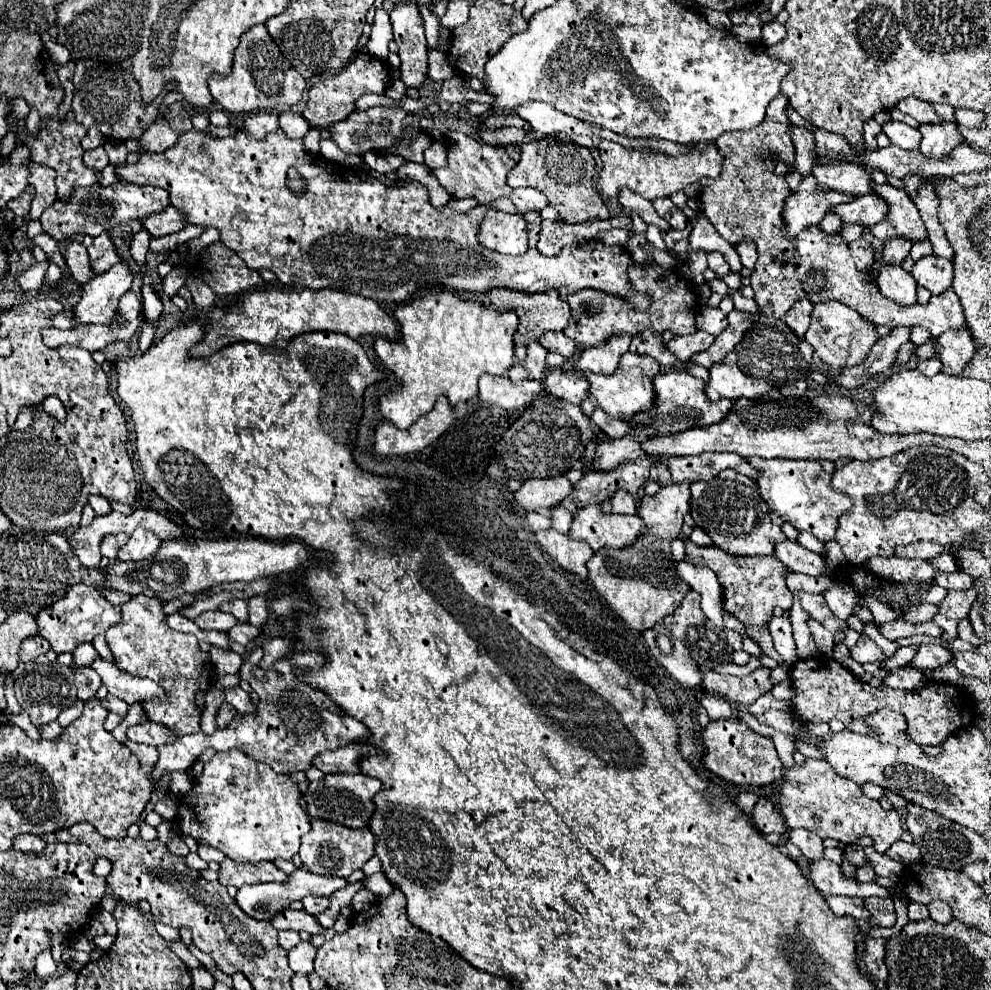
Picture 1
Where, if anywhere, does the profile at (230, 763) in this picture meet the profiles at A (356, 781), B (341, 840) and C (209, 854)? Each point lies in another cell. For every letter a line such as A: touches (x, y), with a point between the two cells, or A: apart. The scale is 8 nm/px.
A: touches (304, 808)
B: touches (303, 835)
C: touches (213, 848)

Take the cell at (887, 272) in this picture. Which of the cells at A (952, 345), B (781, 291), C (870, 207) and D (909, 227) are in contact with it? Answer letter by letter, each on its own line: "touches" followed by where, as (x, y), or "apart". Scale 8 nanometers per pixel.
A: apart
B: touches (891, 299)
C: apart
D: apart

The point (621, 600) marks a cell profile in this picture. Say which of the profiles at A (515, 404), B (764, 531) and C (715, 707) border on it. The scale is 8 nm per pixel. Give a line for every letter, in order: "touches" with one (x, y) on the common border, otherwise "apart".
A: apart
B: touches (689, 496)
C: apart

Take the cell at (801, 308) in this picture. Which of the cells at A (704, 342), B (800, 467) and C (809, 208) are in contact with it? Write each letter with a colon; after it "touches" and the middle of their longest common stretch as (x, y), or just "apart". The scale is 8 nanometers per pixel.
A: apart
B: apart
C: apart

